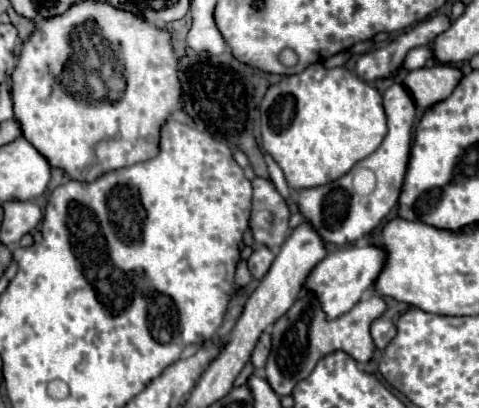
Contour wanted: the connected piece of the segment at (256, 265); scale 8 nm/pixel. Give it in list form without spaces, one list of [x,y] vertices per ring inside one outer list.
[[[260,245],[260,247],[256,247],[252,251],[252,255],[248,257],[246,263],[248,263],[248,269],[250,269],[252,277],[254,279],[262,279],[266,275],[266,271],[270,269],[272,261],[274,261],[274,251],[270,247]]]

